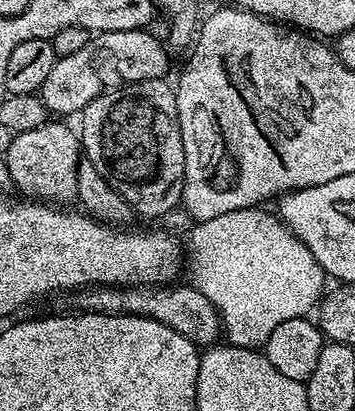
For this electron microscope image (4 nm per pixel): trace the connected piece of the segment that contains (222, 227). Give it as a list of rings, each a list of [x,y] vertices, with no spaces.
[[[265,208],[223,212],[223,216],[197,222],[194,227],[189,234],[189,246],[187,242],[188,281],[199,292],[203,292],[207,300],[211,300],[220,314],[223,338],[228,345],[248,350],[264,347],[267,336],[271,336],[271,332],[275,332],[279,324],[286,320],[304,318],[318,305],[326,289],[326,272],[319,260],[311,256],[309,249],[295,237],[276,213],[268,214]]]

